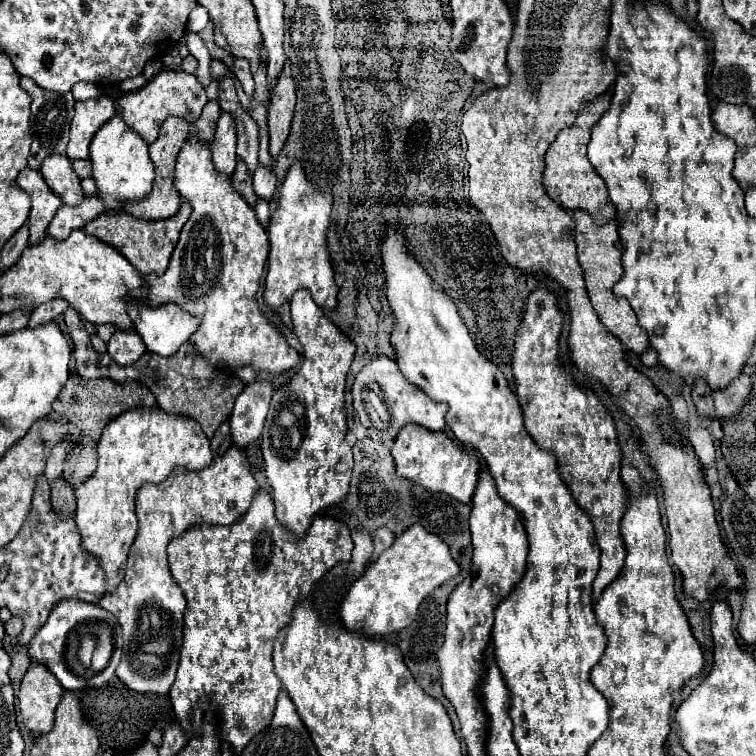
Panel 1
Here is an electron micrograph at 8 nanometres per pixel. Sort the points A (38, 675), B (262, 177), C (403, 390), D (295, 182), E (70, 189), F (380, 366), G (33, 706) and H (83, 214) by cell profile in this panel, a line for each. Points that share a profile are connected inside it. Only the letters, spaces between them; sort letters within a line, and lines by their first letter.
A G
B
C F
D
E
H

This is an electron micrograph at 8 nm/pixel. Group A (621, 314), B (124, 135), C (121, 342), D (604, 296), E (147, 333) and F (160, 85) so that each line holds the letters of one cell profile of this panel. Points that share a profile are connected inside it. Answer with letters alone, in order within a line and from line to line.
A D
B
C
E
F

